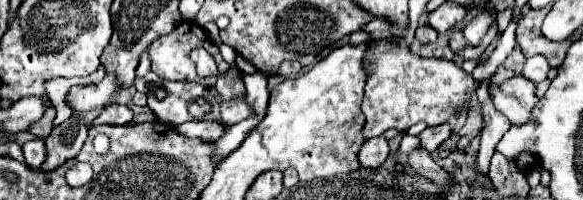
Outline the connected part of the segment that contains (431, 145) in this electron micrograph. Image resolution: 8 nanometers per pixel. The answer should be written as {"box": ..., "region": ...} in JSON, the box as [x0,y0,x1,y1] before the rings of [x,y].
{"box":[419,124,451,152],"region":[[[441,124],[441,126],[433,126],[433,128],[425,128],[419,134],[421,140],[421,148],[425,148],[427,152],[435,152],[439,148],[439,144],[443,144],[451,134],[449,124]]]}

